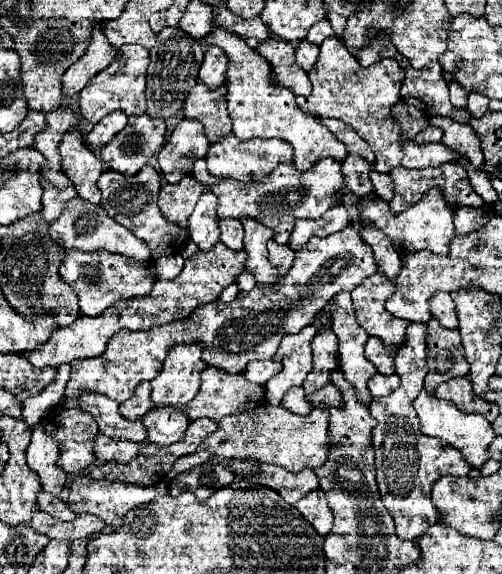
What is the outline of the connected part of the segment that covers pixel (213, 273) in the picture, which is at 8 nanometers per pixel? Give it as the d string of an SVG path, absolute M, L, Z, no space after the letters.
M217 242L213 246L213 250L209 250L209 252L197 250L191 258L185 260L185 266L183 266L183 270L177 278L157 280L155 286L153 286L153 292L149 296L121 300L97 318L79 316L71 326L53 330L53 336L49 338L49 342L39 346L37 350L27 352L25 356L33 366L39 366L39 368L41 366L53 366L53 368L57 368L59 364L73 362L75 358L89 358L89 356L103 354L109 338L115 336L123 328L137 332L137 330L149 330L149 328L155 328L155 326L169 324L173 320L187 318L197 306L215 302L219 298L221 290L237 280L237 276L245 268L245 258L247 258L245 250L233 252L223 242Z

